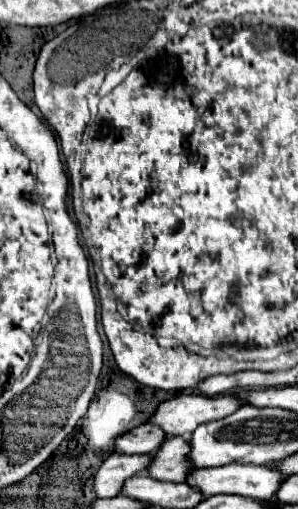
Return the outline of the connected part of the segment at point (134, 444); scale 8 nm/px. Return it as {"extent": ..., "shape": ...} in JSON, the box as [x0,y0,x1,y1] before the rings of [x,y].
{"extent":[115,424,167,454],"shape":[[[143,424],[131,430],[131,434],[123,434],[123,438],[115,442],[115,448],[119,454],[155,454],[165,438],[167,434],[159,426]]]}

